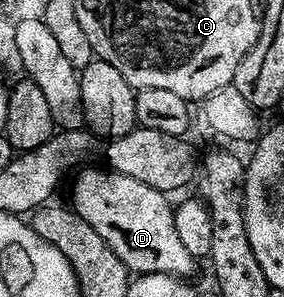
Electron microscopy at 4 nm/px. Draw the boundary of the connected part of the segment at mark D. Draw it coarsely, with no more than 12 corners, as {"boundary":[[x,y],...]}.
{"boundary":[[76,179],[74,209],[130,273],[181,278],[193,258],[173,208],[112,207]]}

